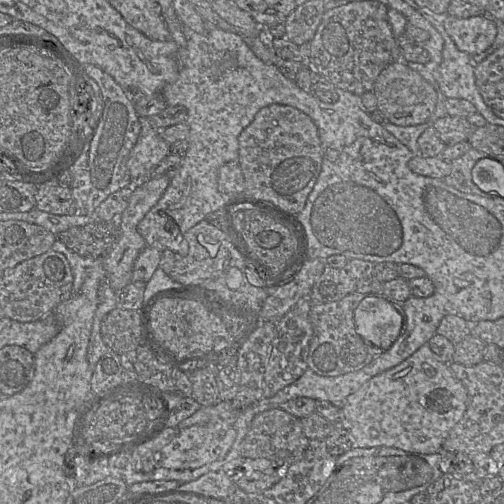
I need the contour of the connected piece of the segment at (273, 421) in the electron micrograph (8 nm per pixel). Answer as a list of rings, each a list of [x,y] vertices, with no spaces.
[[[273,408],[257,414],[240,444],[240,456],[245,458],[266,458],[276,468],[287,468],[290,464],[304,459],[309,440],[303,432],[301,419],[280,409]]]

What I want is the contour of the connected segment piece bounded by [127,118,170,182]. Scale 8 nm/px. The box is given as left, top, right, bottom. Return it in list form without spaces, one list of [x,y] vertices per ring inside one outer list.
[[[140,118],[140,123],[141,132],[127,161],[134,182],[147,179],[151,171],[170,154],[170,145],[161,137],[161,131],[150,125],[149,118]]]

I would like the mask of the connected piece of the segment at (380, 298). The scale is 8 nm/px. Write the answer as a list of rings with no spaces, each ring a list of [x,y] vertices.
[[[377,293],[365,297],[354,311],[357,333],[373,345],[389,349],[398,339],[403,317],[387,300],[387,295]]]

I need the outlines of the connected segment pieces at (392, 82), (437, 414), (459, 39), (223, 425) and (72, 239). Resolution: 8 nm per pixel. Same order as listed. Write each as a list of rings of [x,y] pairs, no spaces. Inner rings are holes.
[[[391,62],[375,81],[373,93],[377,98],[377,109],[385,119],[397,126],[414,126],[425,123],[433,114],[437,94],[435,89],[419,73],[408,66]]]
[[[428,344],[422,345],[397,366],[386,370],[365,382],[350,394],[341,409],[338,426],[346,429],[359,448],[387,446],[414,454],[433,454],[442,450],[442,444],[458,423],[468,405],[468,393],[449,364],[440,360]]]
[[[487,14],[470,18],[445,15],[443,25],[456,47],[470,56],[488,49],[497,34],[497,22]]]
[[[223,419],[211,420],[206,424],[196,424],[178,430],[177,435],[161,450],[158,456],[158,466],[175,470],[202,467],[224,458],[231,449],[235,438],[236,430],[233,424]]]
[[[110,221],[72,226],[55,235],[70,251],[85,259],[104,258],[120,238],[120,227]]]

